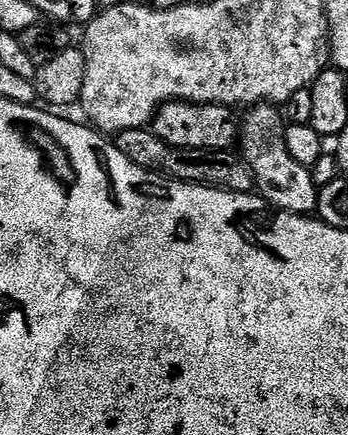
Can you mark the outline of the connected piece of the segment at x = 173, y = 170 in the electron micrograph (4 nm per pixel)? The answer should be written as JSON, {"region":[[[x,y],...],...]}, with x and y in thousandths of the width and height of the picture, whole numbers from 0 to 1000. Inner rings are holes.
{"region":[[[437,297],[368,299],[333,310],[330,333],[365,368],[399,377],[399,386],[431,400],[468,400],[506,418],[546,418],[563,428],[612,428],[624,437],[661,437],[678,446],[730,444],[727,398],[710,368],[690,352],[655,345],[540,345],[457,322]]]}

